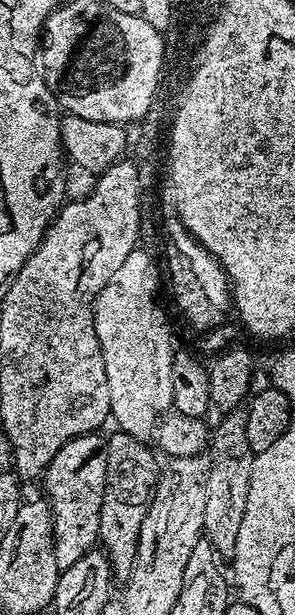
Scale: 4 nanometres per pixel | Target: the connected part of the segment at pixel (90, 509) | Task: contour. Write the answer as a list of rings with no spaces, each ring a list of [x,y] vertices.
[[[87,433],[67,441],[63,451],[52,460],[46,470],[46,497],[52,511],[52,525],[56,531],[56,558],[61,570],[74,567],[88,553],[93,552],[94,546],[100,540],[108,442],[96,433]]]

